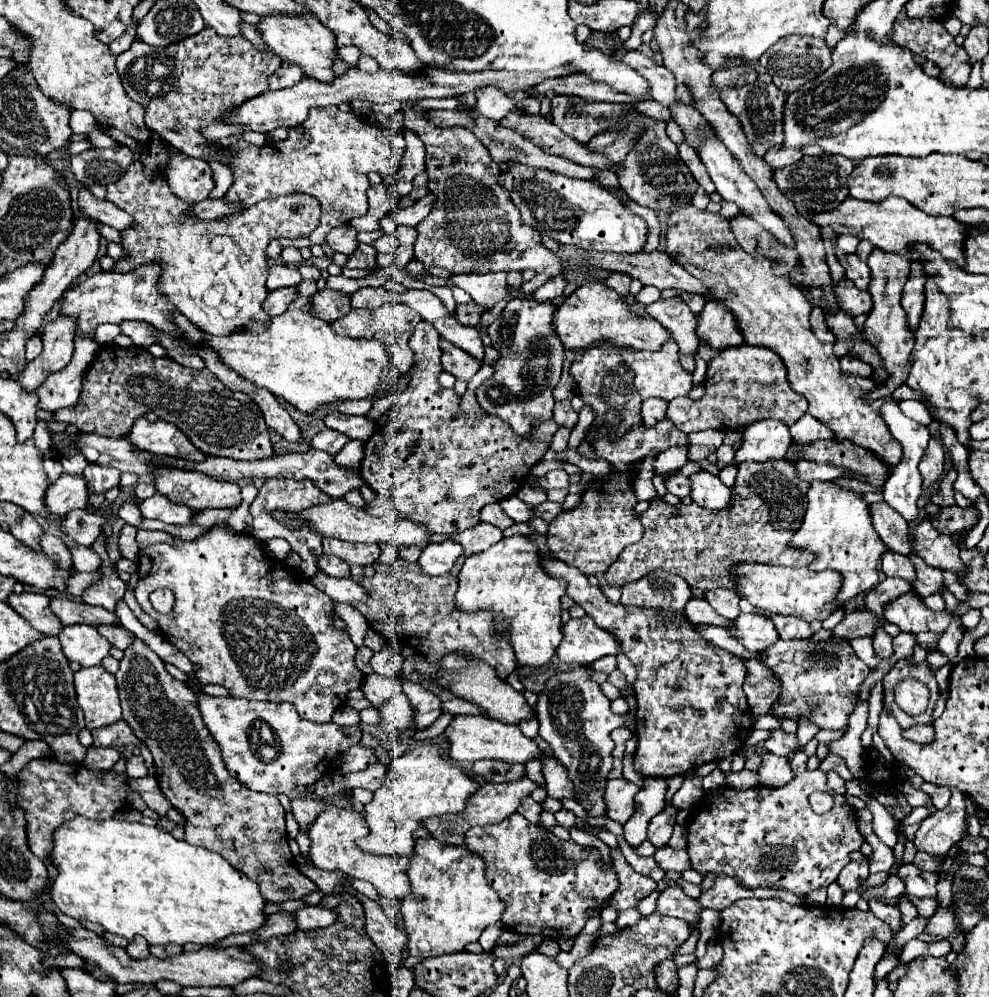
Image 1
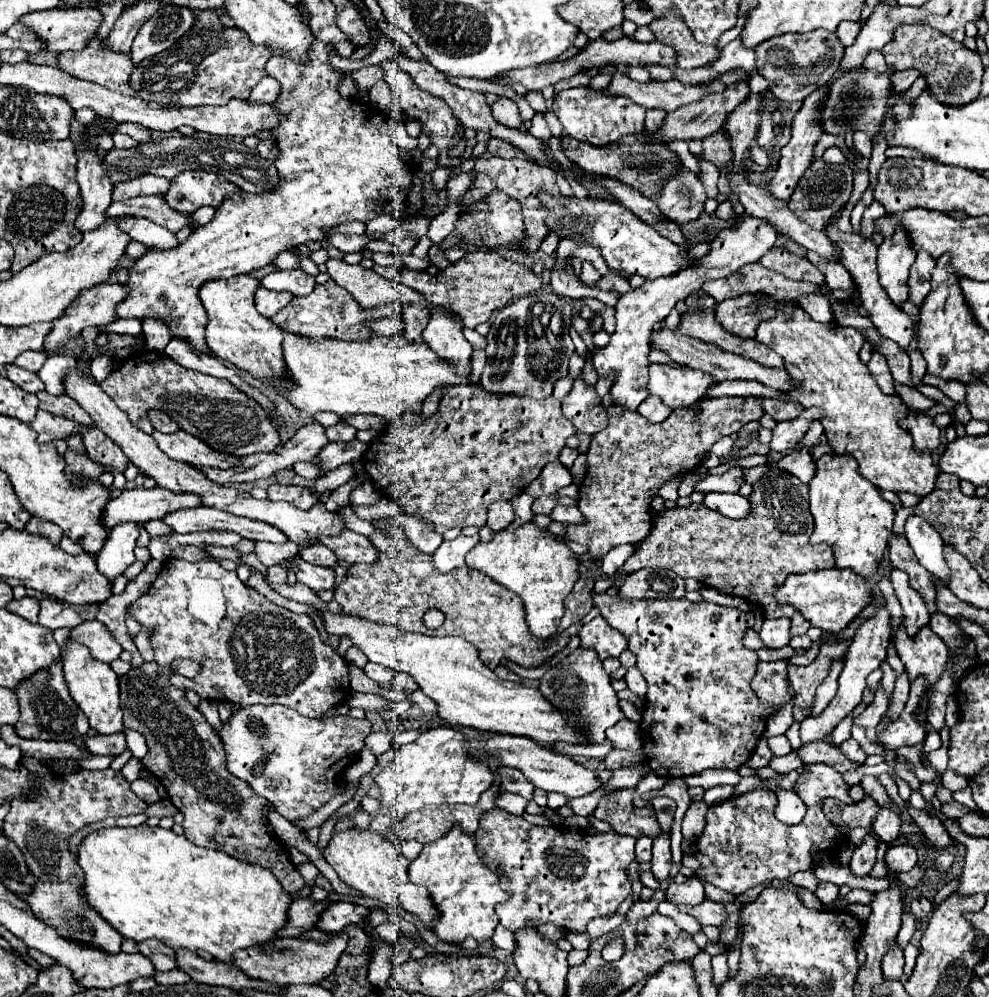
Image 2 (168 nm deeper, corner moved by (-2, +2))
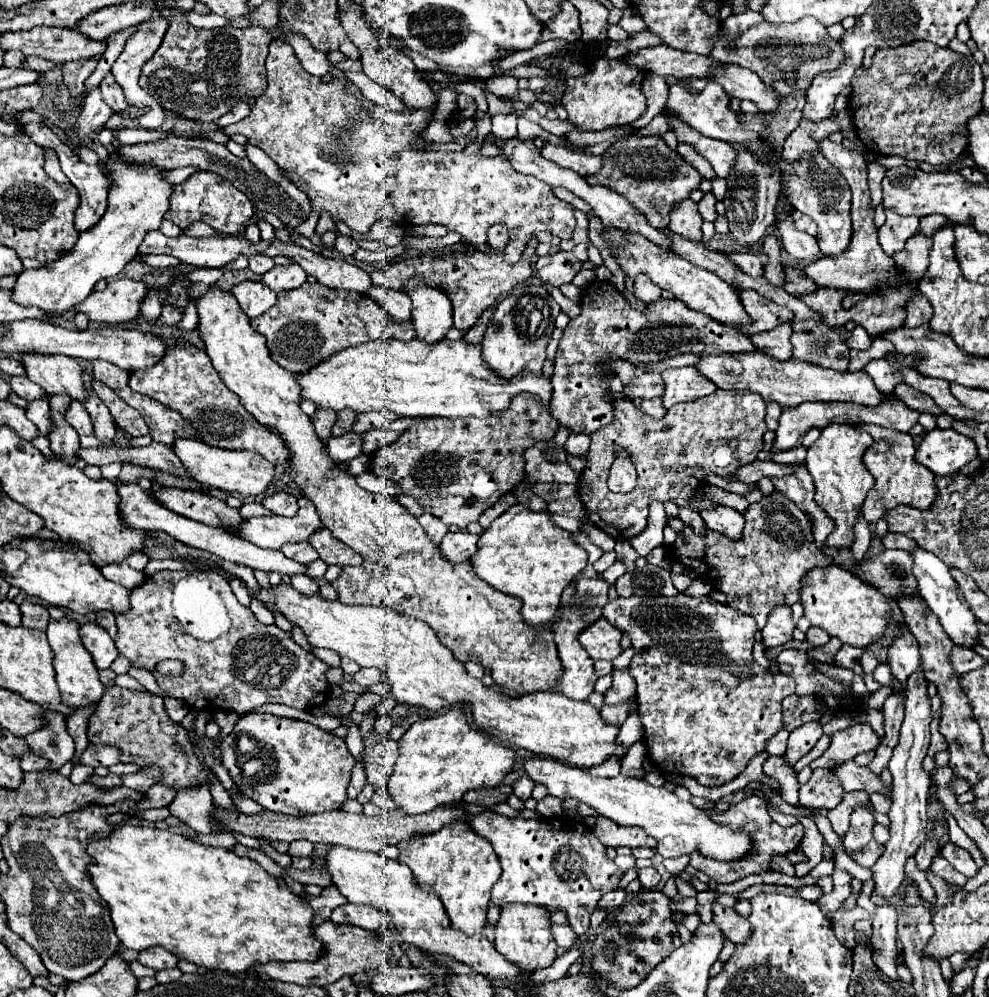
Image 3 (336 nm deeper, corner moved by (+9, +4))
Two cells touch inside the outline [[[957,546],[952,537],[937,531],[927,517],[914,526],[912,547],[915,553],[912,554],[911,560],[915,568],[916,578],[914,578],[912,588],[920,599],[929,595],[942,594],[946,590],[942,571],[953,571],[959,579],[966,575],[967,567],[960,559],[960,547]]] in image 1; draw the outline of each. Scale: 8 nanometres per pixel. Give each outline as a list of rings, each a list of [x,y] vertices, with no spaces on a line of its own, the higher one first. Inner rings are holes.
[[[923,518],[914,526],[912,547],[926,565],[941,571],[953,571],[959,579],[966,575],[967,567],[959,556],[960,547],[949,535],[943,535],[929,519]]]
[[[915,553],[912,554],[911,560],[916,572],[912,588],[920,599],[929,595],[942,594],[946,590],[943,573],[940,569],[926,565],[925,561]]]

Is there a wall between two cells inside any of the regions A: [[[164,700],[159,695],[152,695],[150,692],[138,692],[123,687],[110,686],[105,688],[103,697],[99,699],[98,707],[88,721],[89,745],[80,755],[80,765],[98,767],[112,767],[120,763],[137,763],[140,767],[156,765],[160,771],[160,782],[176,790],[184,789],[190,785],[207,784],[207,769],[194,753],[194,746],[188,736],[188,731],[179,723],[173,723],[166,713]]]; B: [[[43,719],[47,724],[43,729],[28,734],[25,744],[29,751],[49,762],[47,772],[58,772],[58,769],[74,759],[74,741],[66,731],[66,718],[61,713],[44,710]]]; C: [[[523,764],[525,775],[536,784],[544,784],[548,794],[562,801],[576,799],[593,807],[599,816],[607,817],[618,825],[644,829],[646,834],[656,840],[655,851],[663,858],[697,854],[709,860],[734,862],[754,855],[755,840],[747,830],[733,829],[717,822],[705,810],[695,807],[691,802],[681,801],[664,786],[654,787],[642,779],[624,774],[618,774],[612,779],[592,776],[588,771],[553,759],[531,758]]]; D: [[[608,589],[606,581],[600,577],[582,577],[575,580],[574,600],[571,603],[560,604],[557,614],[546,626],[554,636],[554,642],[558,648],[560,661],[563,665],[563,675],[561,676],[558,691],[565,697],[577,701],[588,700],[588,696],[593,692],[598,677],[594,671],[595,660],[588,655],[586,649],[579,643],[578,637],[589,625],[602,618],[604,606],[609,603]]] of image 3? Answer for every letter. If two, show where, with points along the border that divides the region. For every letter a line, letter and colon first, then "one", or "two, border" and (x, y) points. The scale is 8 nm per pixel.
A: two, border (90, 744), (115, 746), (120, 753), (119, 761)
B: one
C: one
D: one

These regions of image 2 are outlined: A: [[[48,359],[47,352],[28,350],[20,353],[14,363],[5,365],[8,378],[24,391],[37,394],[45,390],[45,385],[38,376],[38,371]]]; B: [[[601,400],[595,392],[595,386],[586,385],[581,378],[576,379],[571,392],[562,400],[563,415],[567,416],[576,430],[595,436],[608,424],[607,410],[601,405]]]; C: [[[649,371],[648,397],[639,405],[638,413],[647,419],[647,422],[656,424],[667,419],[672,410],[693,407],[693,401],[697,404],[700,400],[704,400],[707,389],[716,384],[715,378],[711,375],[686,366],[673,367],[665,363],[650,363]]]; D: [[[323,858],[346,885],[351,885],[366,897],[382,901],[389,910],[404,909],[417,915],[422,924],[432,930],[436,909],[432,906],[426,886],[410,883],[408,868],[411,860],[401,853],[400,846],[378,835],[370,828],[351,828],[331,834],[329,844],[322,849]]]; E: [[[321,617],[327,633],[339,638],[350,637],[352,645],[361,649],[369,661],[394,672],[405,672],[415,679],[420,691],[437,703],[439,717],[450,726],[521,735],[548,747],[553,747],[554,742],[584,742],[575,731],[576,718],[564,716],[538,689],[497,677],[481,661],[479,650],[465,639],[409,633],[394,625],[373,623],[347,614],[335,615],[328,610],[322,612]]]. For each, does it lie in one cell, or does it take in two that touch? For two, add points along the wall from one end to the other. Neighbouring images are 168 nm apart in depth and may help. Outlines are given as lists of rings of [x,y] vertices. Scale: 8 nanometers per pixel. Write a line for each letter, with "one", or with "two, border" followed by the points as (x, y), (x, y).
A: two, border (13, 363), (25, 367), (37, 373)
B: one
C: two, border (648, 396), (658, 396), (672, 409)
D: one
E: one

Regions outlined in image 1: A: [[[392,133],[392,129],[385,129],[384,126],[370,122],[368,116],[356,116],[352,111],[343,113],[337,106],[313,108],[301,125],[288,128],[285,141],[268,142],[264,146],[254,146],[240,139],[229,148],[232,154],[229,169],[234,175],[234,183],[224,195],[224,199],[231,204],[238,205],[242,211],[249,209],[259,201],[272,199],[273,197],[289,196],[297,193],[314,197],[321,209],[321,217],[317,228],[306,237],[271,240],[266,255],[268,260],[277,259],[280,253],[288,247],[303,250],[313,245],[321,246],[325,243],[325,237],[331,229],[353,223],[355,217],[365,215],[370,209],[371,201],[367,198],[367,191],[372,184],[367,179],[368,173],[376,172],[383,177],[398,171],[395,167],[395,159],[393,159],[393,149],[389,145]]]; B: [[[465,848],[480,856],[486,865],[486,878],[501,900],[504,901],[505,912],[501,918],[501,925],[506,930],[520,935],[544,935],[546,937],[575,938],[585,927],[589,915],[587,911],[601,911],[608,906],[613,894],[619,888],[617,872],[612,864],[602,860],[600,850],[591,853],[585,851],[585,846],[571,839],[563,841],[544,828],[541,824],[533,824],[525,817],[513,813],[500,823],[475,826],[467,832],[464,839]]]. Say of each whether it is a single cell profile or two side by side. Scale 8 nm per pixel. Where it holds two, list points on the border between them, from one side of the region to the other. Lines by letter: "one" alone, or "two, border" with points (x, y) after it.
A: one
B: one

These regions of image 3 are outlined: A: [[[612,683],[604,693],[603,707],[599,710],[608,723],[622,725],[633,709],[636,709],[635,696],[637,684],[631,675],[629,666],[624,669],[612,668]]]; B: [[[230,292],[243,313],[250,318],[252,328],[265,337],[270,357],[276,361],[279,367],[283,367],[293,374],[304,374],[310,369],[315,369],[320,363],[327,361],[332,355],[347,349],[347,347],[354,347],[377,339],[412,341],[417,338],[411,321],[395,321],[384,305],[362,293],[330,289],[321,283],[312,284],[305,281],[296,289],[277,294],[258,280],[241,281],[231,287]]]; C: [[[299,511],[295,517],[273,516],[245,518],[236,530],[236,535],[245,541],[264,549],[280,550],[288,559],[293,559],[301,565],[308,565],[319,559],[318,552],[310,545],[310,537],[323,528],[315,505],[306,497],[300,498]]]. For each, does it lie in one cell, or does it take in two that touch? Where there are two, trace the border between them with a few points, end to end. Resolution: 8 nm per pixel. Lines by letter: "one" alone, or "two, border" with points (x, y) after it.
A: two, border (633, 698), (630, 697), (618, 704), (605, 704)
B: two, border (277, 294), (275, 301), (269, 308), (250, 318)
C: two, border (308, 542), (306, 540), (287, 541), (278, 549)

